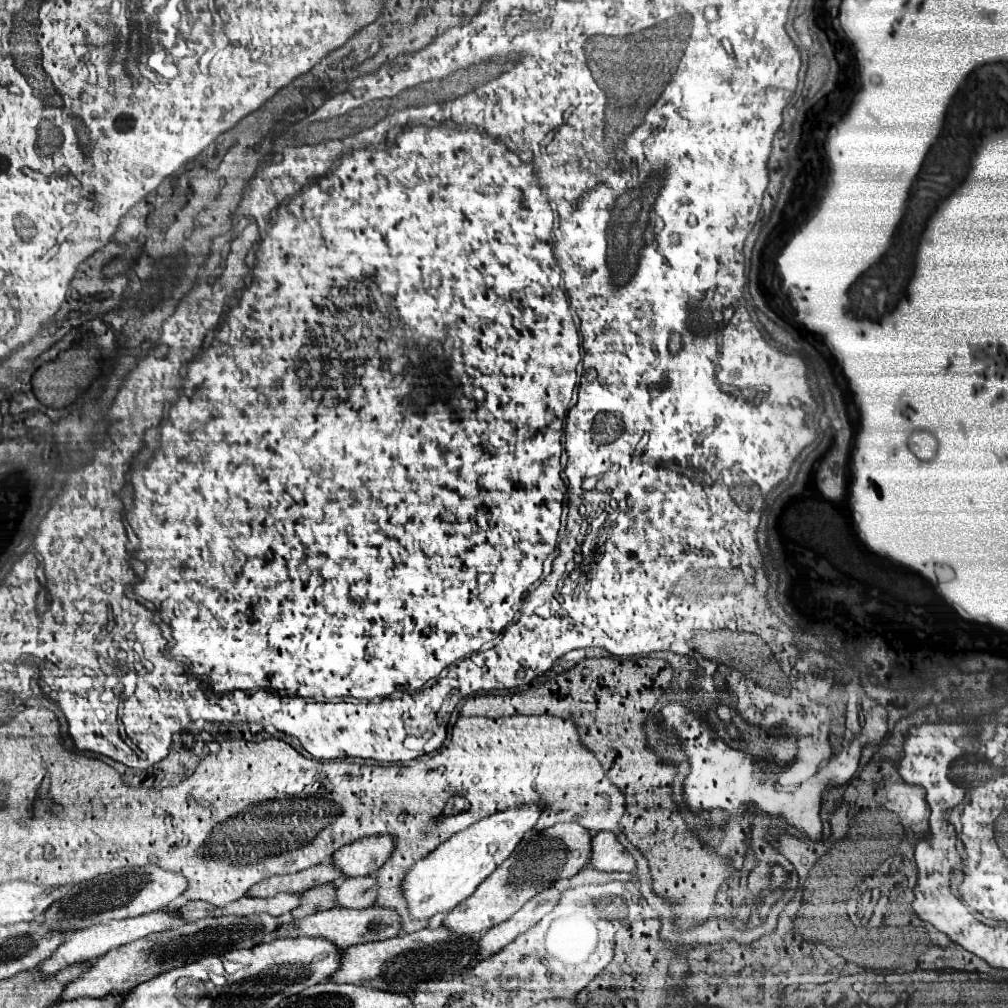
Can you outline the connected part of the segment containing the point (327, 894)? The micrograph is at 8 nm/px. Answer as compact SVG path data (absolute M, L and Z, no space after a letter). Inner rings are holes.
M331 883L317 885L317 887L311 887L309 891L305 891L301 895L301 903L291 911L291 917L293 919L309 917L317 911L331 909L333 905L335 905L335 887Z

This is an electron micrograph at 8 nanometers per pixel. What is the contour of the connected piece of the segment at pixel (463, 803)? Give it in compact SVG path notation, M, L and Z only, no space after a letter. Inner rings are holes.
M451 797L445 805L445 813L461 813L469 807L469 801L465 797Z

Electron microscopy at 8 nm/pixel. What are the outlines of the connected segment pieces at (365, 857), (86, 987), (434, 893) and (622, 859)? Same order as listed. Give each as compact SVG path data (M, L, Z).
M375 835L337 849L331 863L345 877L365 877L373 875L381 863L387 861L391 851L393 839L389 835Z
M251 915L251 917L219 917L219 919L201 919L201 921L195 921L195 923L183 923L181 927L177 929L169 929L169 931L161 931L161 933L151 933L143 939L137 939L133 943L127 943L127 945L121 945L117 949L111 949L107 955L103 957L97 957L95 961L91 961L87 965L87 969L71 983L67 983L63 987L63 993L61 997L57 999L57 1003L61 1001L73 1001L77 997L105 997L105 995L111 995L111 993L127 993L131 991L133 987L137 987L137 983L143 983L143 981L149 981L173 967L181 967L181 965L187 965L187 963L193 963L205 955L219 955L219 953L225 953L225 951L231 951L231 949L245 949L245 947L253 947L253 945L259 945L259 943L265 943L273 931L281 925L283 921L281 919L275 919L271 915Z
M531 803L485 817L475 825L463 829L461 833L455 833L449 841L441 843L427 857L415 861L415 865L407 869L401 883L401 893L405 897L411 919L445 915L457 903L467 899L477 889L477 885L511 855L523 835L533 829L535 821L539 819L539 809L541 805Z
M601 831L593 837L589 865L597 871L623 871L623 873L635 871L633 857L609 831Z

